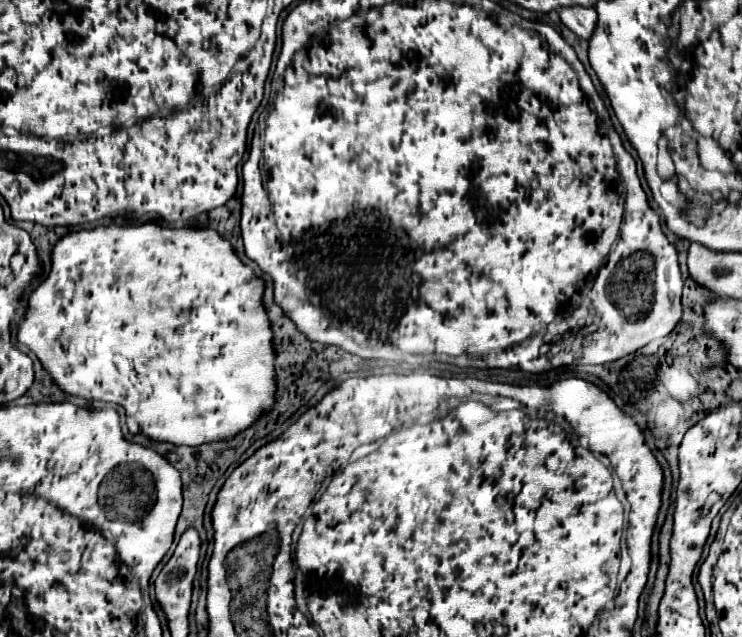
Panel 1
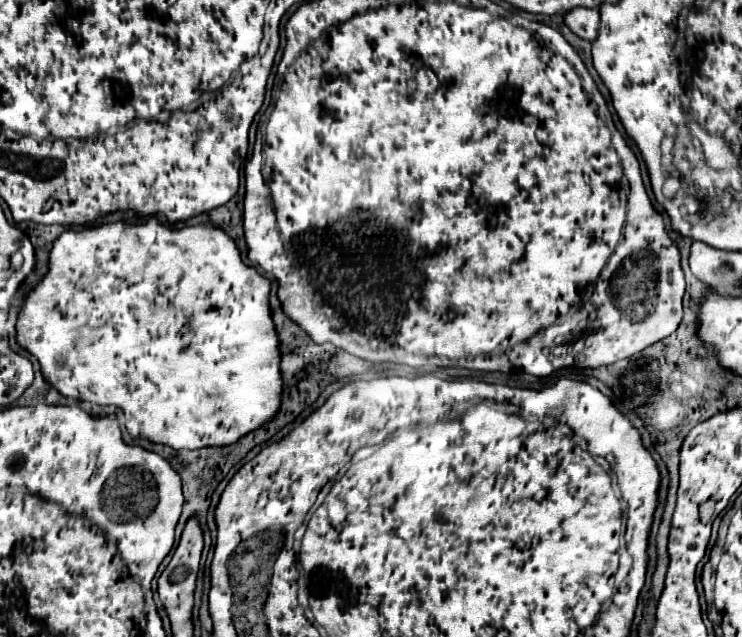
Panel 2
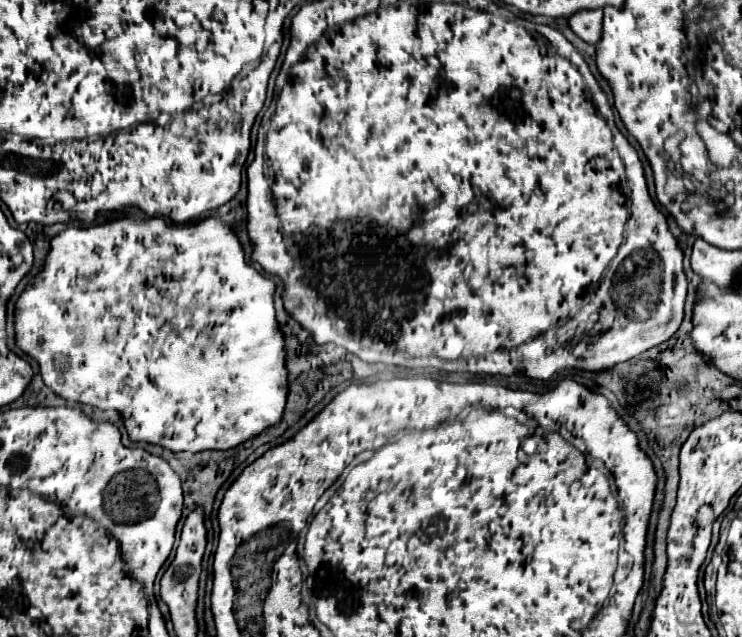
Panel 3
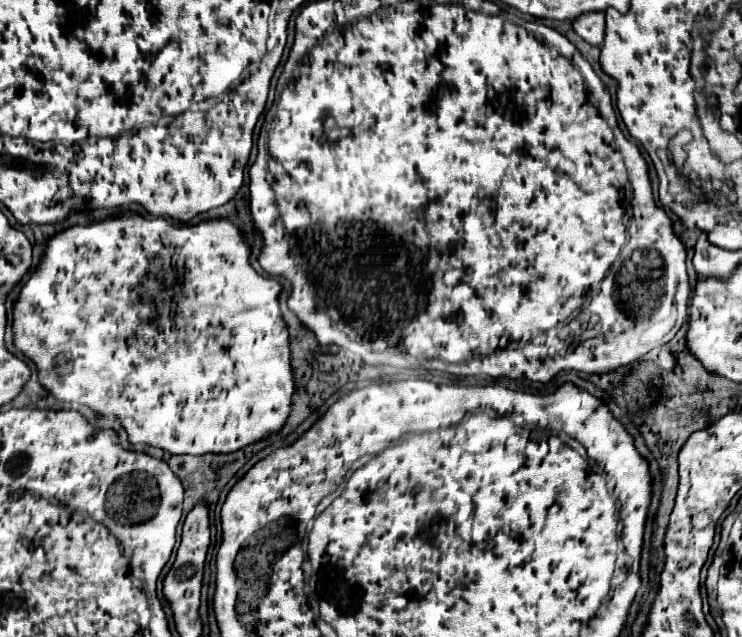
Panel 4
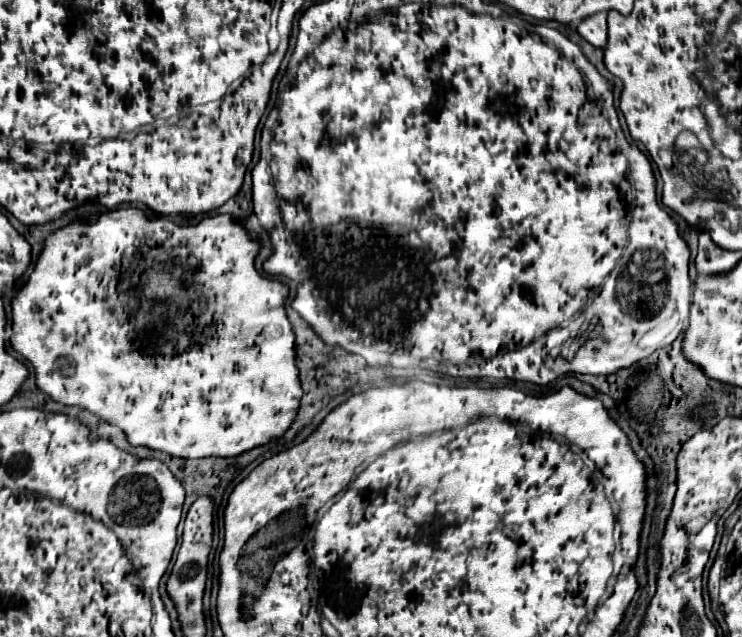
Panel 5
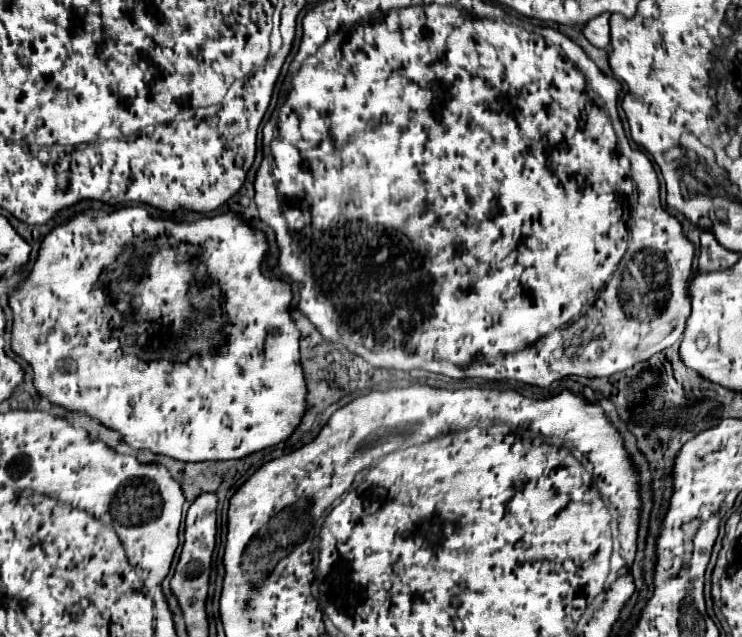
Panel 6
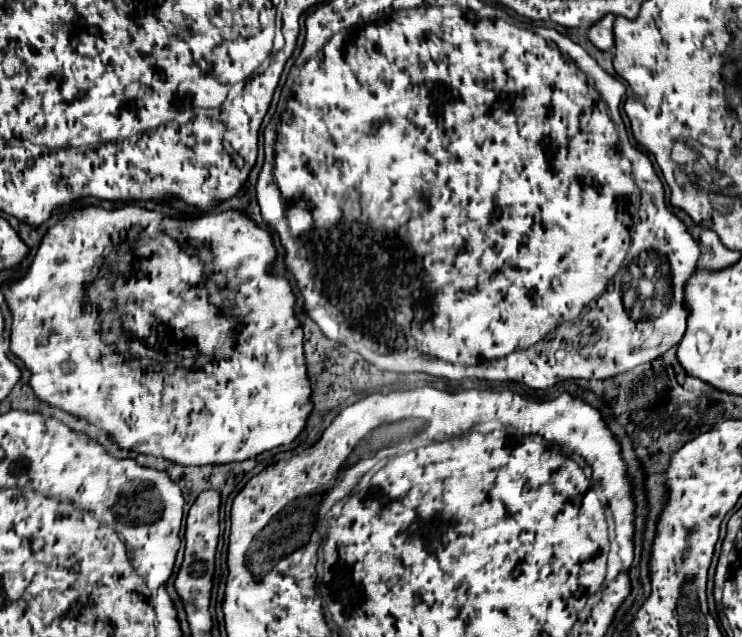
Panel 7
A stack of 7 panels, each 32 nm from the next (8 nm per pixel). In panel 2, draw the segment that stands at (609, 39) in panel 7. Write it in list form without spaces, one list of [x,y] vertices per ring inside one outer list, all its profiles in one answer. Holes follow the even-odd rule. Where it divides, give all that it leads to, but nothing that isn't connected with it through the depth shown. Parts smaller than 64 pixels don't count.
[[[576,8],[564,16],[564,22],[576,36],[580,36],[582,40],[594,42],[598,36],[598,28],[600,28],[600,10]]]

